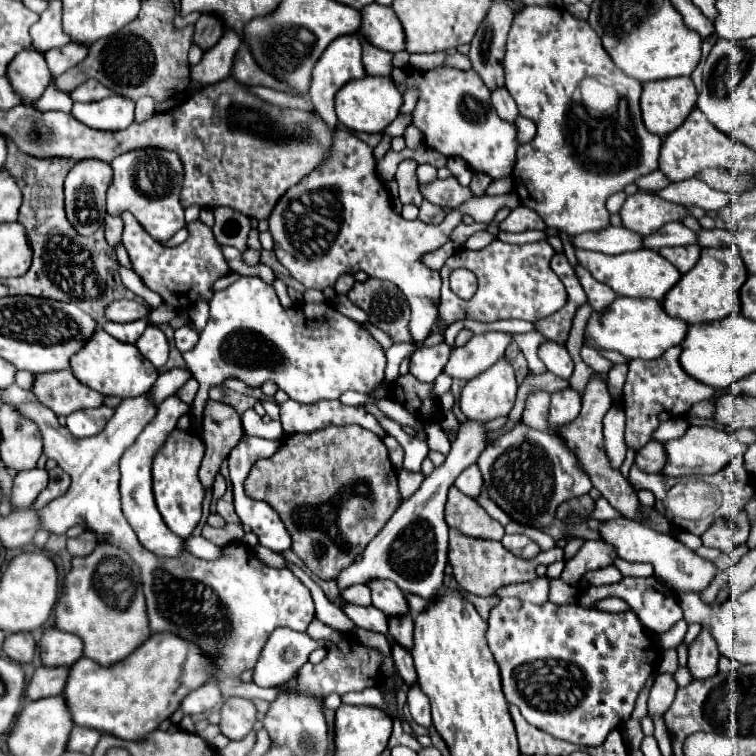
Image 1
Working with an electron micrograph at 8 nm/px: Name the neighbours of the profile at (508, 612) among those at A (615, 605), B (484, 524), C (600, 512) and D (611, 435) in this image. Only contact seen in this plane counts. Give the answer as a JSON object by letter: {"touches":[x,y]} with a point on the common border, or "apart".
{"A":{"touches":[611,611]},"B":"apart","C":"apart","D":"apart"}

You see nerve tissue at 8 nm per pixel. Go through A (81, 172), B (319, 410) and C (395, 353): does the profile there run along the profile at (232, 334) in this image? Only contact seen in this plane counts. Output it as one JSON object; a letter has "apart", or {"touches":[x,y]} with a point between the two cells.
{"A":"apart","B":{"touches":[320,401]},"C":{"touches":[385,365]}}

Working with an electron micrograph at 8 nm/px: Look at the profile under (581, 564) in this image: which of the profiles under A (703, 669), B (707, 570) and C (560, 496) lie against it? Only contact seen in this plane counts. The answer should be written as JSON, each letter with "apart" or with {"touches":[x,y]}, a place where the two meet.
{"A":"apart","B":{"touches":[612,544]},"C":"apart"}

